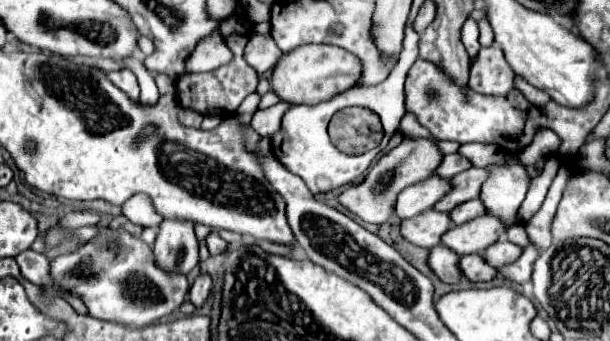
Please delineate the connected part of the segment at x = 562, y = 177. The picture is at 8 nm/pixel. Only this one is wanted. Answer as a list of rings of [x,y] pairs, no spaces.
[[[567,164],[559,168],[551,188],[549,188],[549,194],[541,206],[541,210],[527,222],[525,230],[527,230],[527,236],[529,240],[539,246],[541,250],[545,250],[549,244],[551,244],[551,222],[553,222],[553,216],[557,212],[557,206],[561,202],[561,196],[563,196],[563,190],[569,182],[569,170],[567,170]]]

